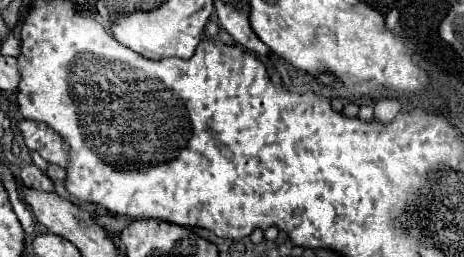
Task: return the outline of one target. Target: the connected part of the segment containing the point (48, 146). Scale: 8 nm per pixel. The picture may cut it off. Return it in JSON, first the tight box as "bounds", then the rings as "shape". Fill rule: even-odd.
{"bounds":[19,120,69,168],"shape":[[[23,120],[23,122],[19,122],[19,130],[23,132],[25,146],[29,150],[39,152],[49,164],[57,164],[61,168],[67,168],[69,146],[53,128],[49,128],[43,122]]]}

